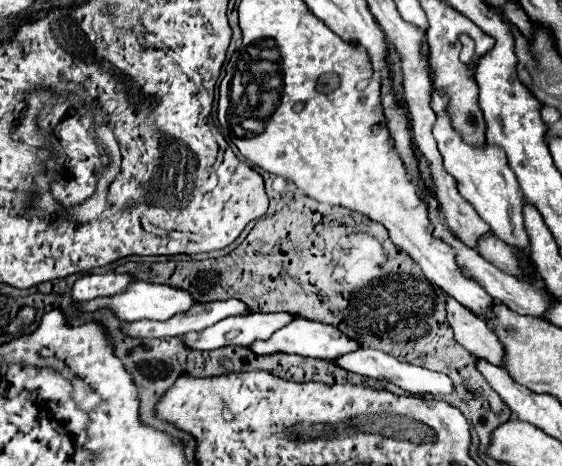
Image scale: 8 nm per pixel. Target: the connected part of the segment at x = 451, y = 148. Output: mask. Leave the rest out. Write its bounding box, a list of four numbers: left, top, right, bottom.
[433,89,529,251]

